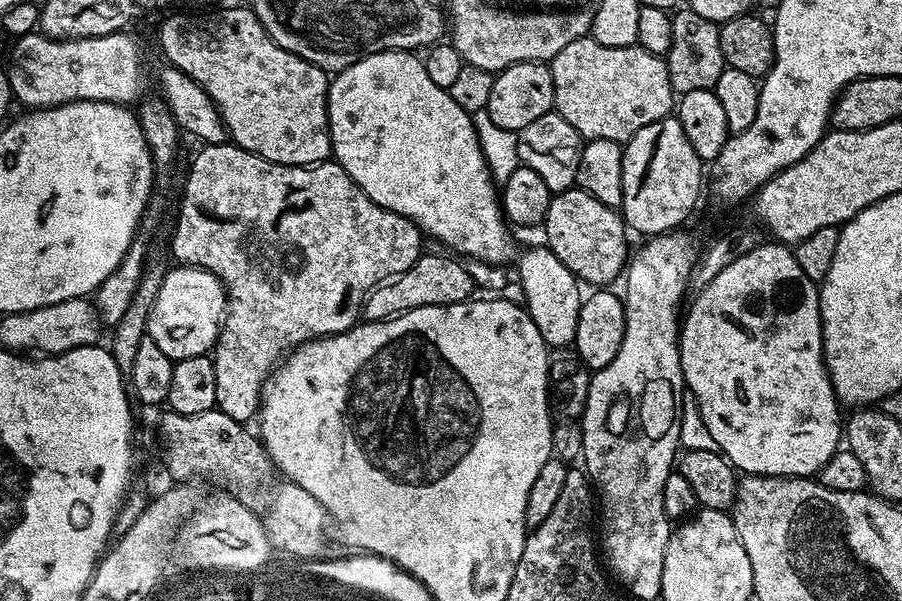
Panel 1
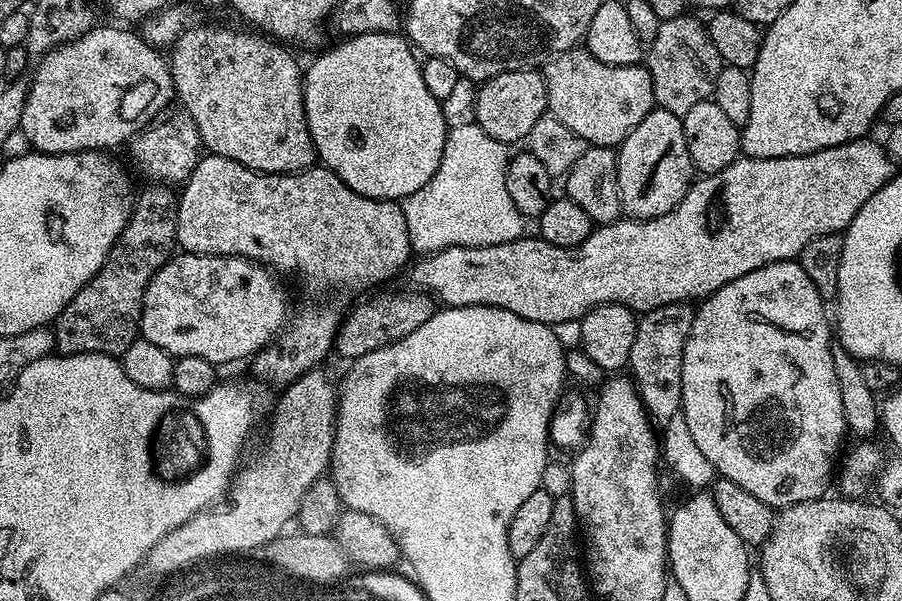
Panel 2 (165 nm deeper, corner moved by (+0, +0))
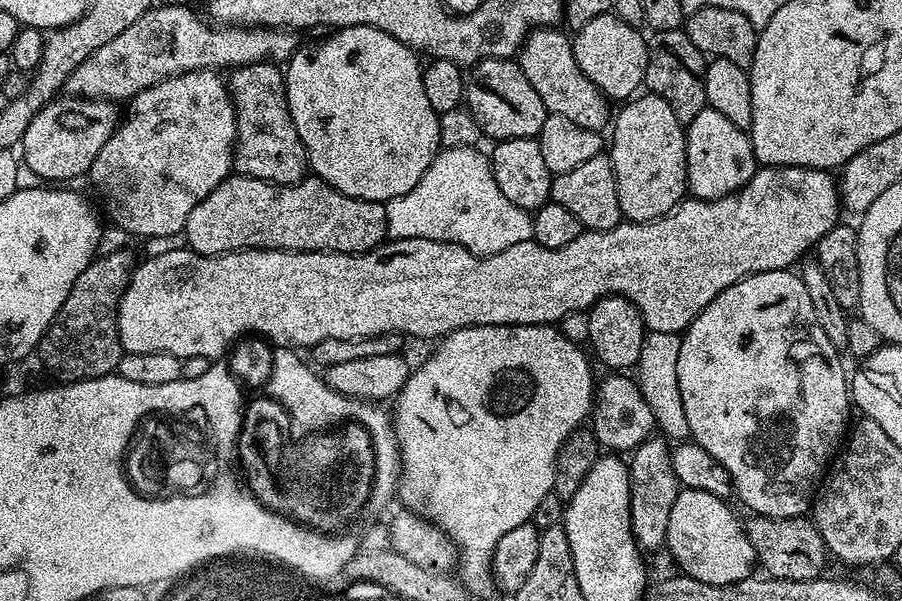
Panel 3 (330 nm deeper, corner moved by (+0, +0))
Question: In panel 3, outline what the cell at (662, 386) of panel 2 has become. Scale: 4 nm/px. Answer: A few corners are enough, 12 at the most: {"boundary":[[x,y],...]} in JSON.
{"boundary":[[669,441],[630,453],[630,526],[645,553],[665,547],[682,487]]}

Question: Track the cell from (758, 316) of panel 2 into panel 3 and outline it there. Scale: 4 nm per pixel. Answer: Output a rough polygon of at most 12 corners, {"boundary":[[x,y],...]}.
{"boundary":[[786,268],[683,333],[691,439],[749,513],[809,511],[850,380]]}

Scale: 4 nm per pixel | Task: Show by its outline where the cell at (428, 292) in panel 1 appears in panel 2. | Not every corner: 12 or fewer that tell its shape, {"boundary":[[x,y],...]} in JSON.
{"boundary":[[419,290],[368,300],[341,319],[348,362],[404,338],[438,311]]}

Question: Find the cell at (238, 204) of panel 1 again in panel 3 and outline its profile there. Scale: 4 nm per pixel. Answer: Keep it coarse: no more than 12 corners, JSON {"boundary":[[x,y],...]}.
{"boundary":[[230,174],[186,218],[203,256],[246,248],[359,254],[381,201],[325,180]]}

